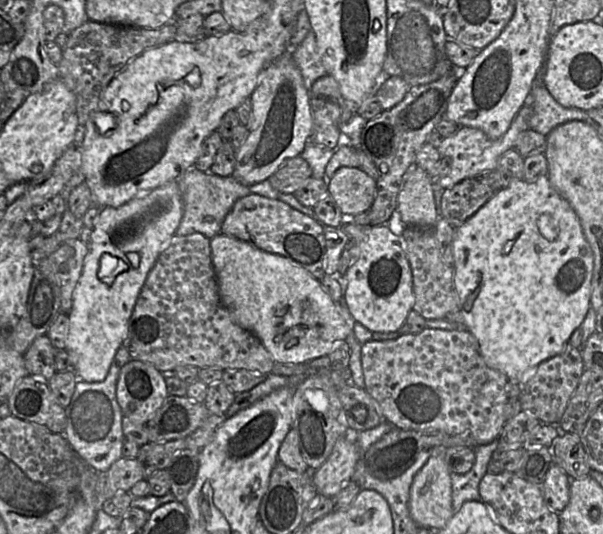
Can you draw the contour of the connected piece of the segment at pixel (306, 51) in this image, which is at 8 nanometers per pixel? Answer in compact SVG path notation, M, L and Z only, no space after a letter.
M310 31L299 46L293 49L292 56L301 72L304 85L310 93L311 99L314 82L328 75L319 55L314 32Z

